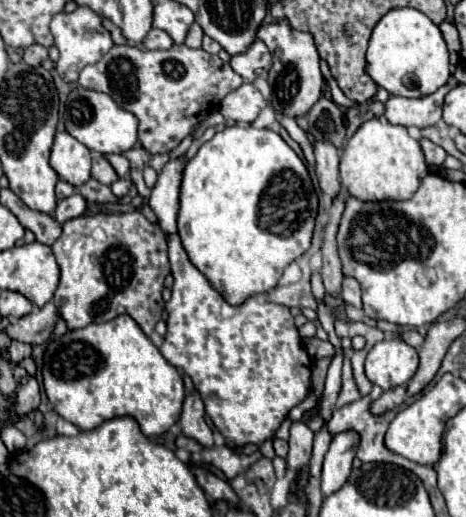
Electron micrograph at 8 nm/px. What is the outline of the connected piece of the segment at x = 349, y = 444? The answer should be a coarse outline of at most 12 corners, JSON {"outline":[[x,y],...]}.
{"outline":[[333,436],[321,472],[325,496],[347,482],[359,436]]}

